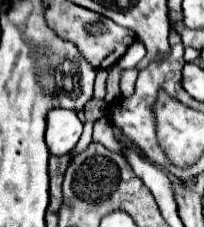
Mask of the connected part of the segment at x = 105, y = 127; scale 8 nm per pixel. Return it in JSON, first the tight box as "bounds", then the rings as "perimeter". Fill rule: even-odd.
{"bounds":[93,117,121,151],"perimeter":[[[103,117],[99,121],[95,121],[95,127],[93,127],[93,141],[105,145],[107,149],[113,149],[113,151],[121,151],[119,143],[115,141],[113,137],[113,126],[109,119]]]}

